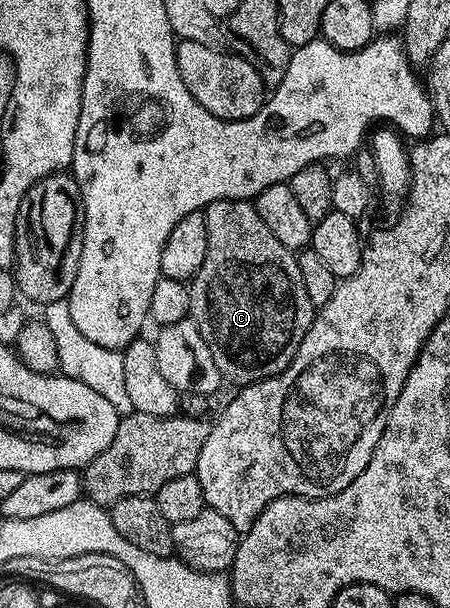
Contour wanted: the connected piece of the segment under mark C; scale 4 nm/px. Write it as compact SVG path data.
M217 198L203 213L207 220L207 256L203 256L199 272L188 283L189 317L199 328L207 348L211 348L222 379L248 384L276 378L291 364L315 317L315 307L307 296L307 288L303 288L297 254L275 240L252 201Z

